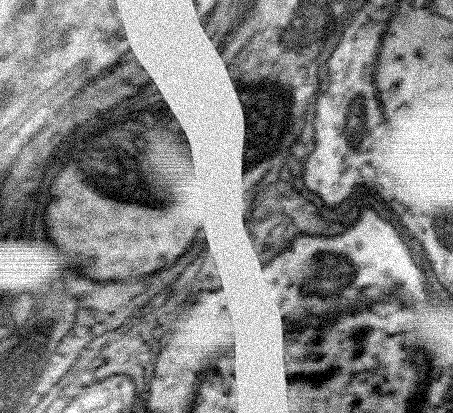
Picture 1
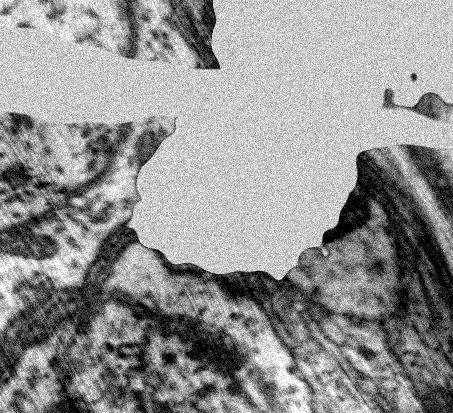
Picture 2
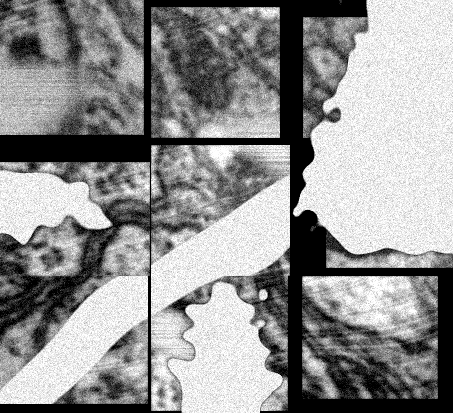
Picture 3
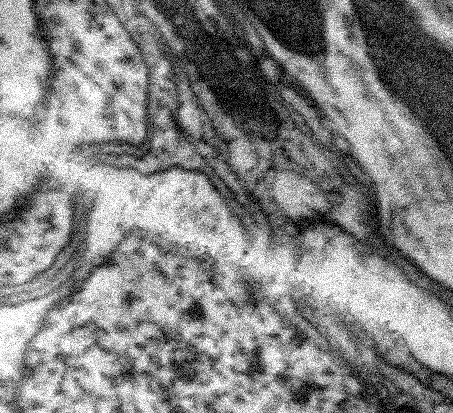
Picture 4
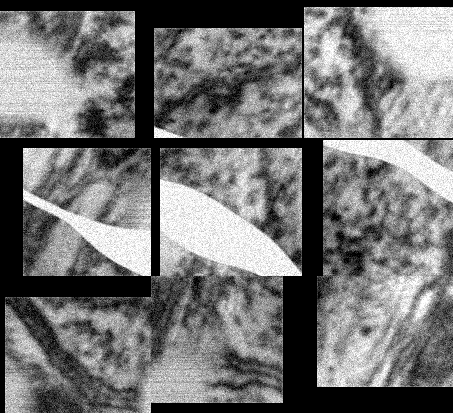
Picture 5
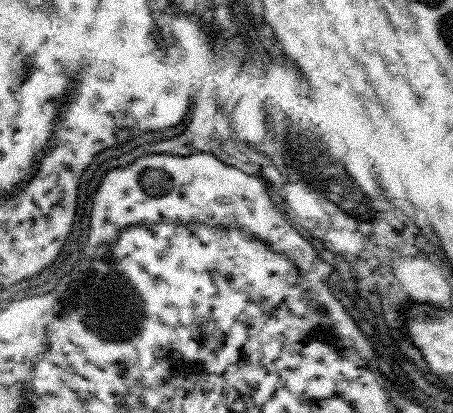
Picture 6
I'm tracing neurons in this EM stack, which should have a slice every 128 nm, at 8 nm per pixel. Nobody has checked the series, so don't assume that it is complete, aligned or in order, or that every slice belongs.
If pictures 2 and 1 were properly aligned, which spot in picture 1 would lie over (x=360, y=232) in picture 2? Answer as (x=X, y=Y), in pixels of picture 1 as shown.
(x=74, y=220)

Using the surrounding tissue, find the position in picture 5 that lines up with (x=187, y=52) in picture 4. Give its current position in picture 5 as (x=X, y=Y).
(x=182, y=279)

